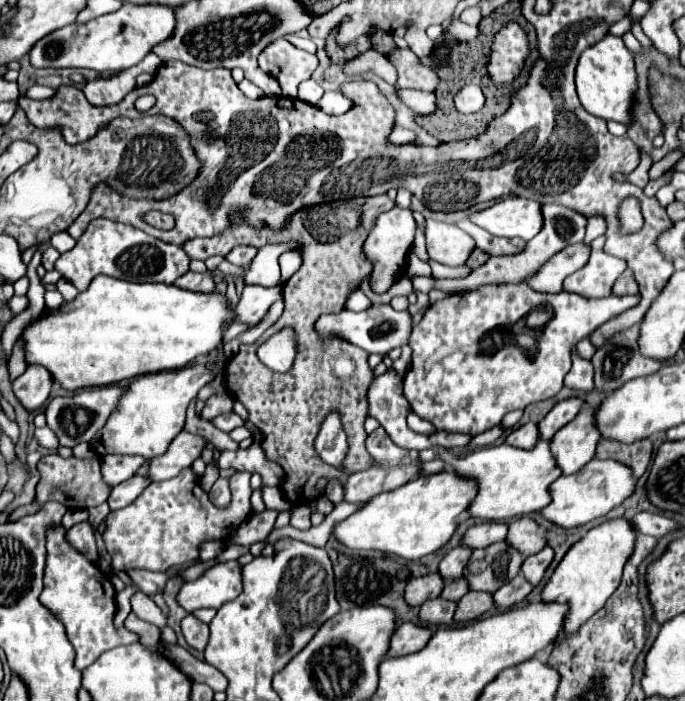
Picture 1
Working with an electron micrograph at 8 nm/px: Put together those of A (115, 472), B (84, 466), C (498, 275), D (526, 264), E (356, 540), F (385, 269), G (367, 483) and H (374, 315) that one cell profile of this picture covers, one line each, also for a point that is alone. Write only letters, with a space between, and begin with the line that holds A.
A
B
C D
E
F
G
H

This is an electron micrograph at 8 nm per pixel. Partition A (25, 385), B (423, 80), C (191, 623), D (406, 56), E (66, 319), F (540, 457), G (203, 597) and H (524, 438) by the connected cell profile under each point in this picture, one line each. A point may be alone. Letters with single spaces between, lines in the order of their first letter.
A
B D
C
E
F
G
H

